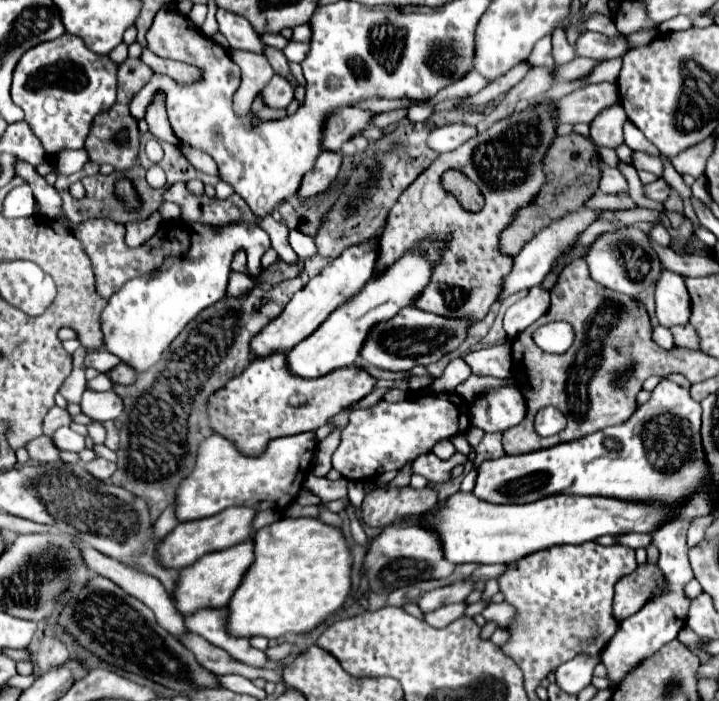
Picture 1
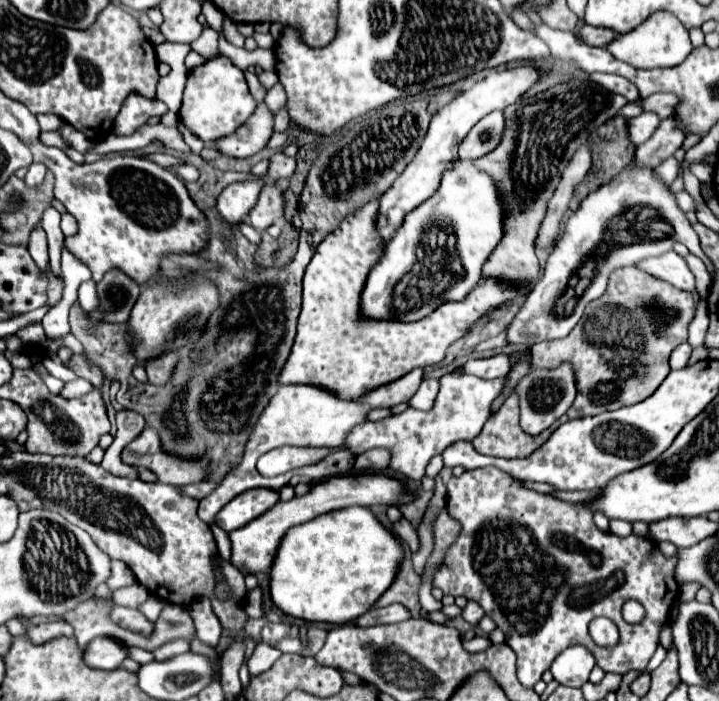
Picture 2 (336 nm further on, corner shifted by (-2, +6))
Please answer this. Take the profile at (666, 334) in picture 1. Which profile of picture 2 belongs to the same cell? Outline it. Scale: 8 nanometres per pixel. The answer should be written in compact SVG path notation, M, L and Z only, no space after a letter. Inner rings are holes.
M683 343L679 345L679 349L675 349L669 357L669 363L671 363L671 369L683 369L689 361L689 355L691 355L691 345L689 343Z

